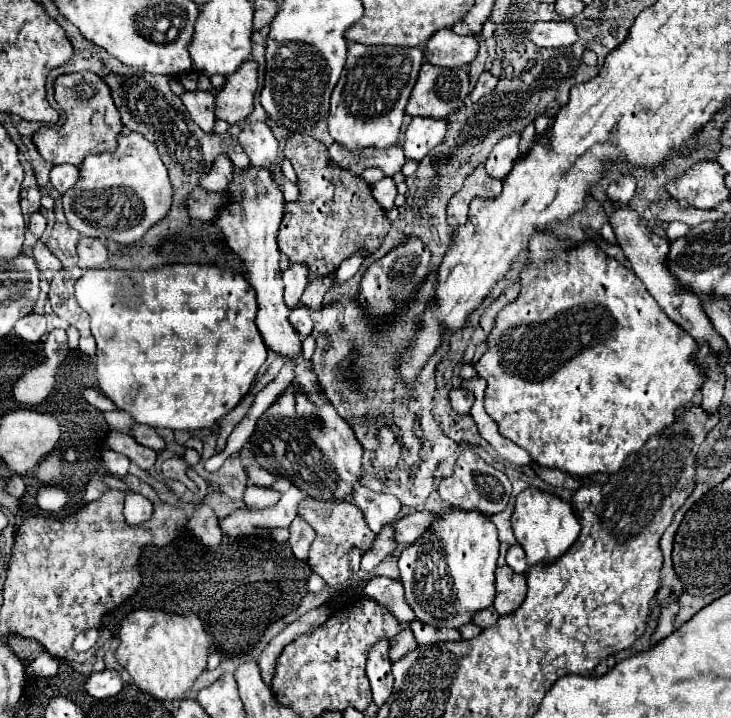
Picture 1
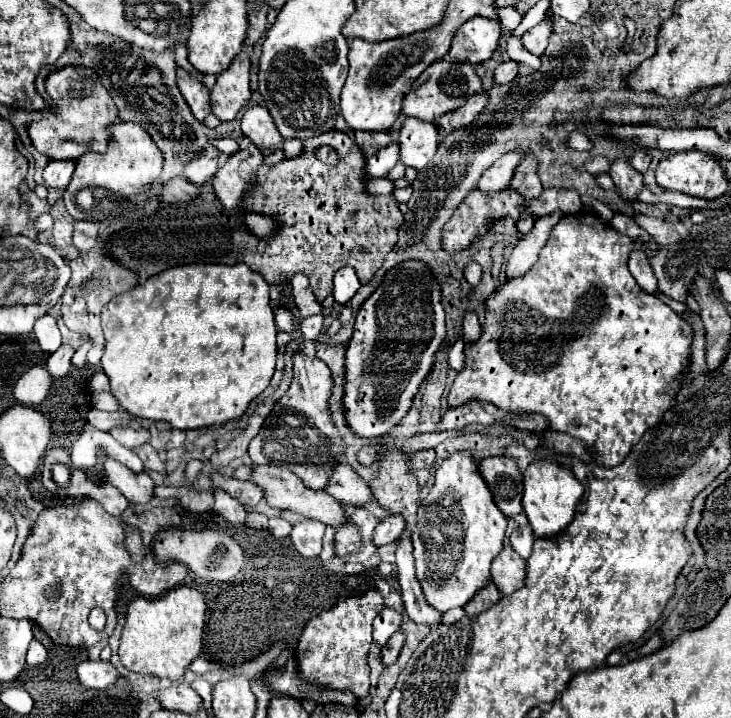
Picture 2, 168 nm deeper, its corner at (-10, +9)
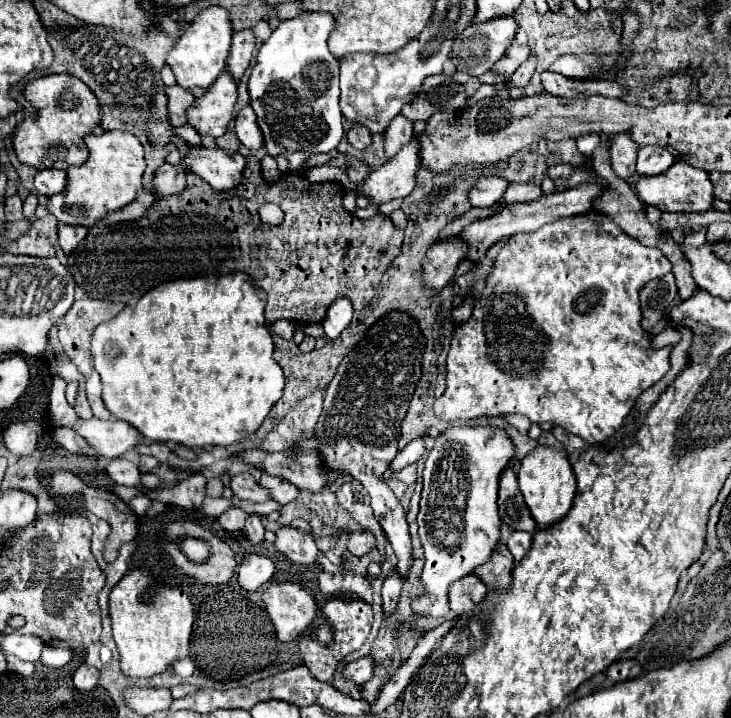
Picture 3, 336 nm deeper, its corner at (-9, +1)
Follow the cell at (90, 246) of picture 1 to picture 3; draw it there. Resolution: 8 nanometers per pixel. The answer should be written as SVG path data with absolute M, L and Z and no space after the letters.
M60 224L58 226L58 242L60 242L60 248L66 254L72 252L80 244L80 240L86 236L86 232L88 232L86 226L64 226L64 224Z

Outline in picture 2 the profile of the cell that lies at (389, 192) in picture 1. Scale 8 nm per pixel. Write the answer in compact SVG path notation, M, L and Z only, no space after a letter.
M371 178L367 182L367 192L371 194L393 194L395 184L389 178Z

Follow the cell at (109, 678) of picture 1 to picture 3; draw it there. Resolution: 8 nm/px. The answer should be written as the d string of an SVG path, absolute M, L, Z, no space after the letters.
M80 664L78 670L72 674L72 682L80 692L86 692L86 690L92 690L96 686L98 676L100 676L100 672L94 666Z

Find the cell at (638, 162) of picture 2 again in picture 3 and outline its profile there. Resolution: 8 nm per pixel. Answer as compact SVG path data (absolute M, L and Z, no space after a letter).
M642 146L638 150L636 170L640 176L656 176L666 172L674 164L674 156L662 146Z

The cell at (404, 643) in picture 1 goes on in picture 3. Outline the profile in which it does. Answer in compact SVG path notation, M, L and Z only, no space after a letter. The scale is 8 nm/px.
M366 656L366 658L358 658L358 660L348 662L342 670L342 676L346 680L356 682L356 684L364 684L366 680L370 680L372 670L374 670L374 662L372 662L370 656Z

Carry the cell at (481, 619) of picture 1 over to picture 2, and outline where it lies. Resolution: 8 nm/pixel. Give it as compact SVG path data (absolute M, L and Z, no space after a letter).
M489 584L487 588L483 588L483 590L479 590L479 592L475 594L475 598L465 606L465 612L467 612L469 616L479 616L479 614L485 612L487 608L495 606L495 602L499 602L499 600L501 600L501 592L499 592L493 584Z

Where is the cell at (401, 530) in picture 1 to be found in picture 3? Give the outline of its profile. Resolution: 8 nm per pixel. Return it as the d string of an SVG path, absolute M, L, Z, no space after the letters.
M354 532L348 536L348 550L354 556L364 556L366 552L370 552L374 548L376 540L370 532Z

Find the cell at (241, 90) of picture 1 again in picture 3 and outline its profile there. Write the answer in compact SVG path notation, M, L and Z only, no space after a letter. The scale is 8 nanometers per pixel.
M222 72L222 76L206 90L206 94L196 98L188 108L188 124L200 136L222 136L228 128L228 122L232 120L236 98L238 94L234 78L228 72Z

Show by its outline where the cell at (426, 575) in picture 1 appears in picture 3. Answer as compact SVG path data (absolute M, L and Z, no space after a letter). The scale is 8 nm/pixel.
M448 426L436 436L434 448L426 458L426 466L422 472L424 490L418 512L418 534L426 552L426 564L422 572L422 582L426 588L426 596L418 596L412 600L412 612L428 612L432 618L444 618L450 612L448 606L448 586L454 580L470 574L478 564L484 564L492 550L500 540L500 516L498 516L498 480L502 472L510 466L514 458L512 438L504 428L498 426Z

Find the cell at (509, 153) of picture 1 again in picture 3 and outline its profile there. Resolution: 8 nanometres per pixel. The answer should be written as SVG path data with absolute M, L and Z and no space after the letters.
M480 176L474 188L476 190L472 190L472 188L468 190L470 204L478 206L478 208L488 208L500 200L504 190L508 188L508 182L498 176Z

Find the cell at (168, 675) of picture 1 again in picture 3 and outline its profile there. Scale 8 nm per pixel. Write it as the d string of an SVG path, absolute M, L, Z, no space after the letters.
M134 568L128 570L112 588L108 606L122 672L126 676L148 678L164 672L172 662L188 656L194 608L182 588L164 586L156 582L148 570Z

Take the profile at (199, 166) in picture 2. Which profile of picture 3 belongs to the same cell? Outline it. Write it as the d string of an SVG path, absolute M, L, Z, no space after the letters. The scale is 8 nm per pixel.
M180 162L180 166L170 166L164 164L162 168L158 168L158 172L154 172L154 180L152 180L152 194L160 196L170 196L170 194L178 194L184 190L184 168L186 164Z

